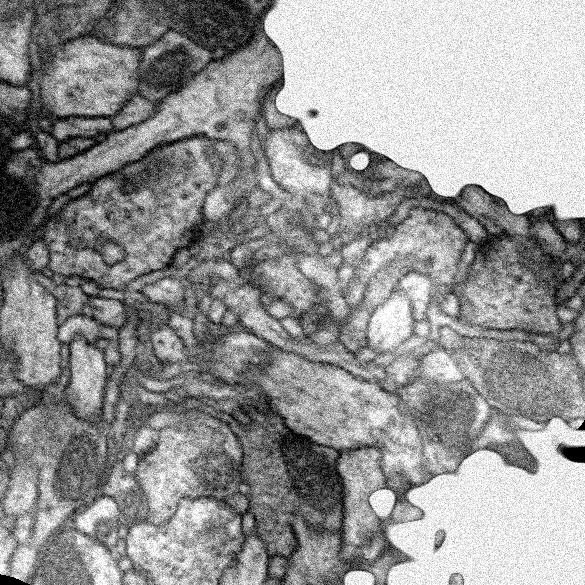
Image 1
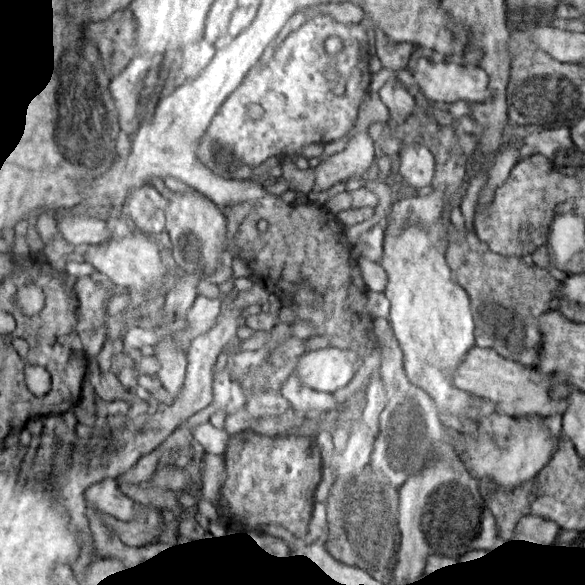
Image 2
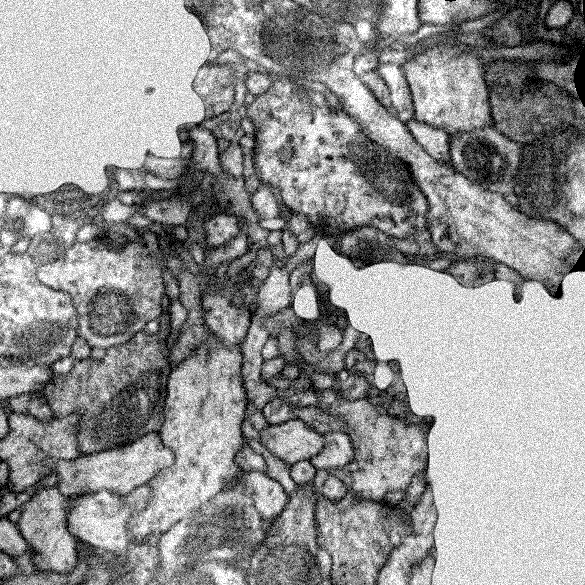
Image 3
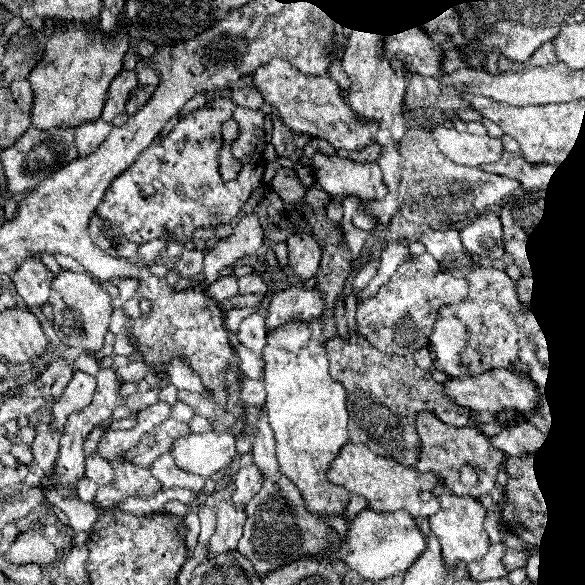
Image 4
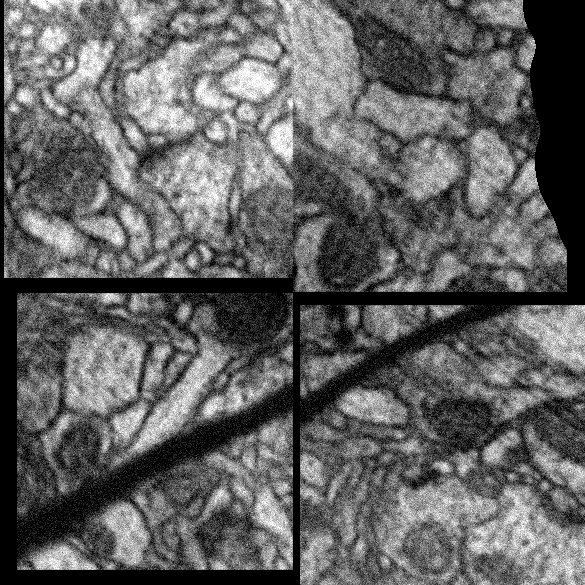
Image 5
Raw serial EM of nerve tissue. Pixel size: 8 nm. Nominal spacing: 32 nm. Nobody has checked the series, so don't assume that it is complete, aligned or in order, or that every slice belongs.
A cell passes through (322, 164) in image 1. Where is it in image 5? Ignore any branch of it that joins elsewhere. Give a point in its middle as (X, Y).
(115, 526)

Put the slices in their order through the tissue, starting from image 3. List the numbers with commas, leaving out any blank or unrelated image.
3, 5, 1, 4, 2

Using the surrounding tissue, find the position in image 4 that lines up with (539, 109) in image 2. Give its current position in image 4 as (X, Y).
(429, 209)

